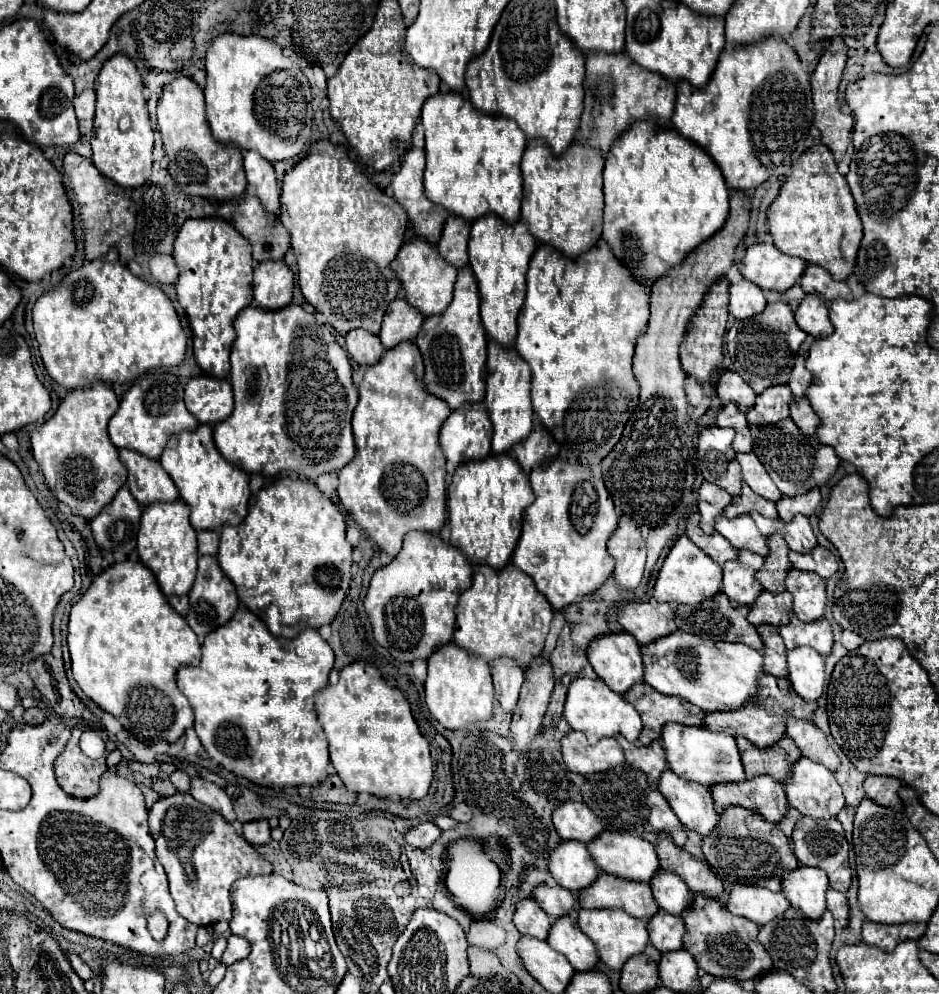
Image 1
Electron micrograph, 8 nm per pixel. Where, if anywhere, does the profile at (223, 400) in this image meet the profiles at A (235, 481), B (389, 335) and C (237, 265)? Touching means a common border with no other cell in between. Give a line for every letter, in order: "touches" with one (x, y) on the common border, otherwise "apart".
A: touches (207, 424)
B: apart
C: touches (214, 375)

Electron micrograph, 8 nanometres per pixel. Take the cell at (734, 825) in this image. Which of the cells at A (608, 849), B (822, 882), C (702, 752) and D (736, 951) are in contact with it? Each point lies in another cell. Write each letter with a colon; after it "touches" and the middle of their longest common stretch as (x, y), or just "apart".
A: apart
B: touches (784, 874)
C: apart
D: apart

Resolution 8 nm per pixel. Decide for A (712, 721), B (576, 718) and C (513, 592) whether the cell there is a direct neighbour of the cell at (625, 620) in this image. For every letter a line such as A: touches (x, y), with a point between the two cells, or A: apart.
A: apart
B: apart
C: apart

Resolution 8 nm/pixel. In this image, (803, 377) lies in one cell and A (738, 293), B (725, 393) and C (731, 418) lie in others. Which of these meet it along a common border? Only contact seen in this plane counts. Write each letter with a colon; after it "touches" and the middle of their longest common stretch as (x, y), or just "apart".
A: apart
B: apart
C: apart

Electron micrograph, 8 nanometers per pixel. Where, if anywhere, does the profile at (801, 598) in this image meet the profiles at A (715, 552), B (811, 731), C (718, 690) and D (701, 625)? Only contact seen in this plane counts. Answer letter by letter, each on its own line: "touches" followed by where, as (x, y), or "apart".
A: apart
B: apart
C: apart
D: apart

